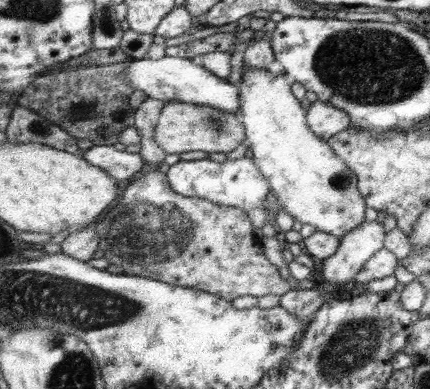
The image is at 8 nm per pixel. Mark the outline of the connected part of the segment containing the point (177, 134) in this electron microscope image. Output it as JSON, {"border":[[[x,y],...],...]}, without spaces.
{"border":[[[178,100],[166,102],[161,109],[159,120],[154,126],[154,141],[171,153],[205,151],[206,153],[230,153],[241,143],[246,143],[245,126],[238,114],[224,112],[214,107],[184,103]]]}

